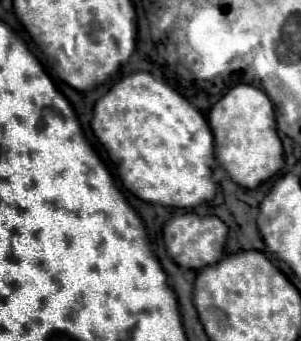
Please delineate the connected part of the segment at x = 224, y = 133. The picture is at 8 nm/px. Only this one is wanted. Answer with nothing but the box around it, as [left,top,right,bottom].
[208,84,282,188]

